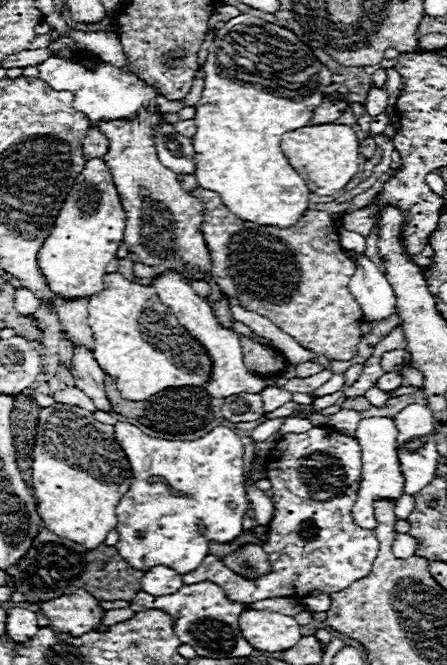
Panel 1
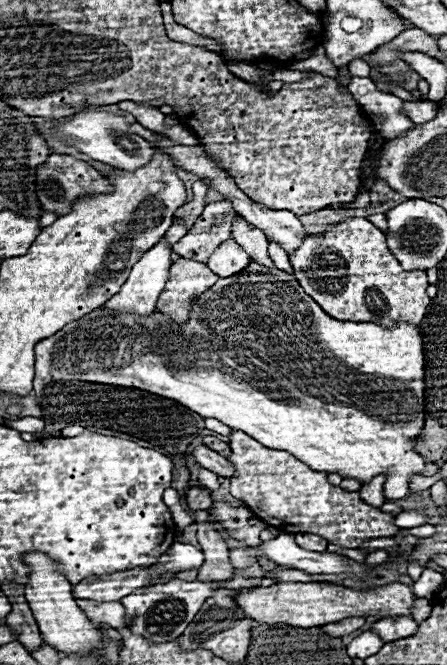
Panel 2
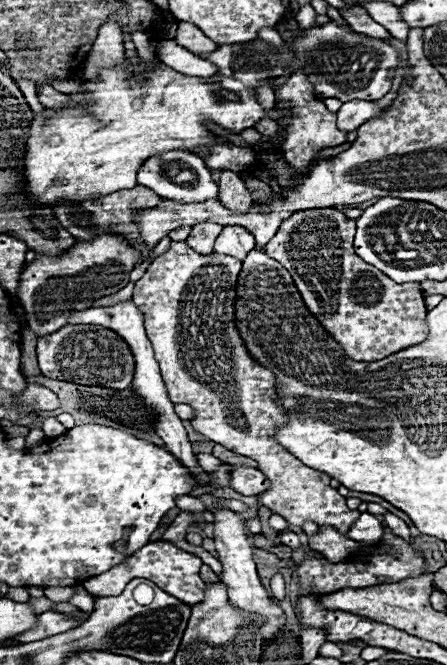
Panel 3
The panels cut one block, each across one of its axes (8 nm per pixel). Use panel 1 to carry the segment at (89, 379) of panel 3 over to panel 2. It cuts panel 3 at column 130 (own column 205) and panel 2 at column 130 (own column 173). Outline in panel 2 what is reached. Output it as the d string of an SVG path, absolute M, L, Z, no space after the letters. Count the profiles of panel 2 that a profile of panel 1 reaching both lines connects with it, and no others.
M250 262L250 266L238 272L236 276L220 278L208 292L200 294L192 302L192 314L188 316L184 324L172 322L170 316L164 316L162 312L152 312L150 316L136 316L136 314L124 314L124 312L110 312L106 308L92 310L88 316L68 322L54 336L40 340L34 348L34 356L36 356L36 378L34 378L36 394L40 394L40 390L46 384L58 382L58 380L84 380L84 382L96 382L96 384L140 388L162 398L176 400L178 404L200 414L202 418L216 418L234 430L242 430L268 448L288 450L292 456L300 458L314 470L340 472L344 478L352 476L352 478L358 478L362 484L370 482L374 476L384 472L388 474L384 482L384 496L388 500L406 498L410 494L410 488L408 488L410 476L420 474L424 470L424 458L414 450L414 442L412 442L420 436L420 430L424 426L424 348L422 348L422 336L418 328L412 324L400 324L386 330L370 322L334 320L300 288L294 276L278 268L266 268L256 262Z

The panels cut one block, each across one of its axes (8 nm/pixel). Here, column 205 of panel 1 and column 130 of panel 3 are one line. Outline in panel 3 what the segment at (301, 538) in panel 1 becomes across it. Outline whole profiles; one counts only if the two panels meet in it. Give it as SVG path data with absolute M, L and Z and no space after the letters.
M152 542L152 544L146 544L140 552L136 552L132 558L128 558L124 564L108 570L100 576L92 576L92 580L86 580L82 586L90 594L96 594L96 596L118 596L124 590L124 586L128 584L128 580L148 578L158 588L162 588L164 592L176 596L178 600L186 602L188 606L194 606L194 604L202 602L204 586L206 586L198 576L200 566L202 566L202 560L196 554L180 550L180 548L176 548L174 544L168 544L168 542Z

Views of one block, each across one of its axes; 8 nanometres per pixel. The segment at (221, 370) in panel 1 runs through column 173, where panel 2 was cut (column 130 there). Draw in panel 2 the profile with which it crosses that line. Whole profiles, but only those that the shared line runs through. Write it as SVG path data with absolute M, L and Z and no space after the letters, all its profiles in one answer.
M162 238L132 266L126 284L104 304L104 308L136 312L140 316L148 316L150 312L154 312L156 300L168 280L168 266L172 264L170 256L172 248Z

